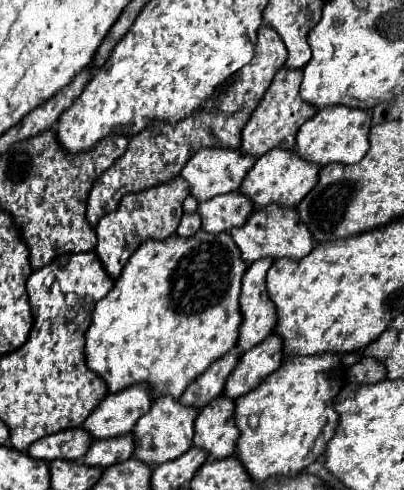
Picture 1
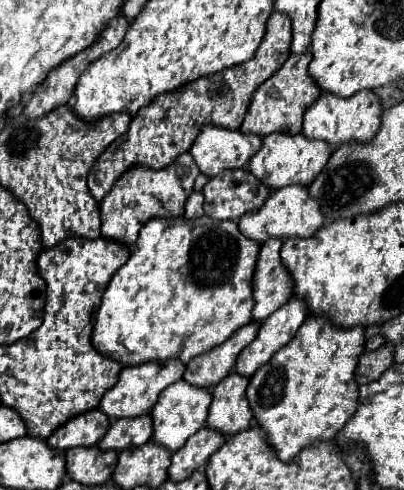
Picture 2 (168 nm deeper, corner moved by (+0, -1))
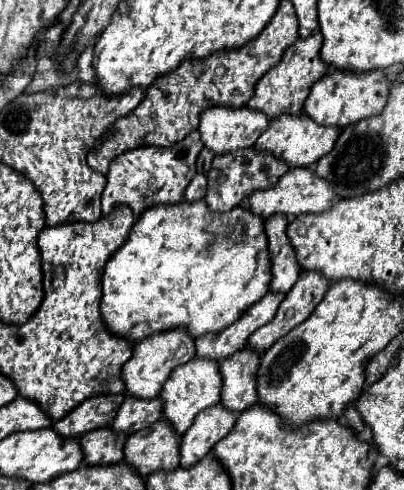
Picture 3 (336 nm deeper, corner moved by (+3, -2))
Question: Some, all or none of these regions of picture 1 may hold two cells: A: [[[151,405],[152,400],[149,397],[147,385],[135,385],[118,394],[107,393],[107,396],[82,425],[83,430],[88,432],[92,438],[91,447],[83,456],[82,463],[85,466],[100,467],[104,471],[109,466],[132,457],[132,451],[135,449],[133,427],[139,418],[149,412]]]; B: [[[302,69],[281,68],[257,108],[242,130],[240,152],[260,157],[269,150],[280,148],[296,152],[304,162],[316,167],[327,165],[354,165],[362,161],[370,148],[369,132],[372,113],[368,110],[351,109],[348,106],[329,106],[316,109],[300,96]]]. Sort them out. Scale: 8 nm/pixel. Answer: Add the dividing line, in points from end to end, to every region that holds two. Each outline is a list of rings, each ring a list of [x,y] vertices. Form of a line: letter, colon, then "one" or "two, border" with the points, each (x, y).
A: two, border (131, 433), (111, 437), (92, 441)
B: two, border (317, 109), (314, 115), (298, 128), (295, 134), (294, 150)

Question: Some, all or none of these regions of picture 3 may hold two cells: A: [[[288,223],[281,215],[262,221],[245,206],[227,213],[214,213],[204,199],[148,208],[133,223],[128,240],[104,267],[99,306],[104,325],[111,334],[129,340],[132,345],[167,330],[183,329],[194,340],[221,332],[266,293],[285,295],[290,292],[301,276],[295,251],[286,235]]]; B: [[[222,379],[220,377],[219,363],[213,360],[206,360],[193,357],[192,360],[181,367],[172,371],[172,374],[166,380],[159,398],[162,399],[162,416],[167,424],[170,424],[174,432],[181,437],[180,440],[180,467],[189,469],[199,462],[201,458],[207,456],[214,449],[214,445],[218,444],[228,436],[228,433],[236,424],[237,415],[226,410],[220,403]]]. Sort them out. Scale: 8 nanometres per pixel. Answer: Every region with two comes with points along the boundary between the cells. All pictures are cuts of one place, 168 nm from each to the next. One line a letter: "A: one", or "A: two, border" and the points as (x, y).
A: two, border (264, 221), (263, 227), (267, 241), (270, 272), (267, 286), (268, 292)
B: two, border (218, 404), (215, 403), (203, 409), (180, 436)

